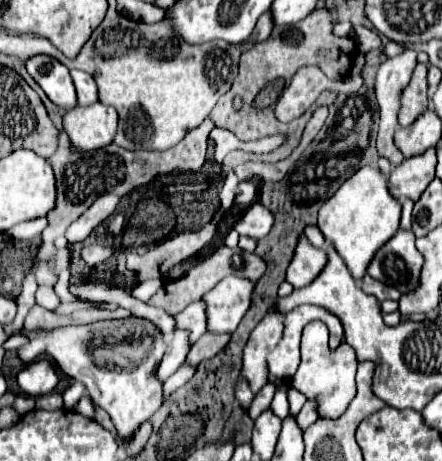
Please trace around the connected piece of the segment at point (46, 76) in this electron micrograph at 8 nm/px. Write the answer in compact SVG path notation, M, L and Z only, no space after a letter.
M37 54L35 58L29 58L25 66L53 104L57 104L59 108L77 106L77 94L73 80L69 76L69 68L63 66L57 58L51 58L47 54Z

